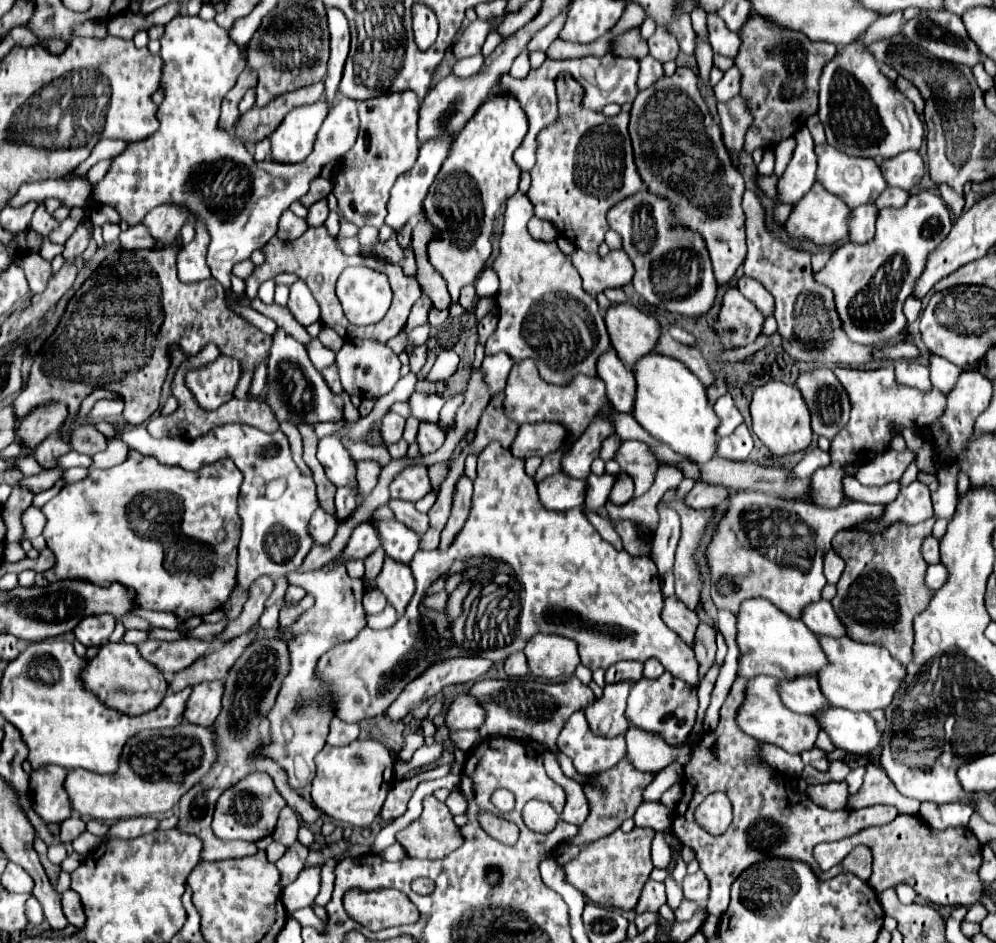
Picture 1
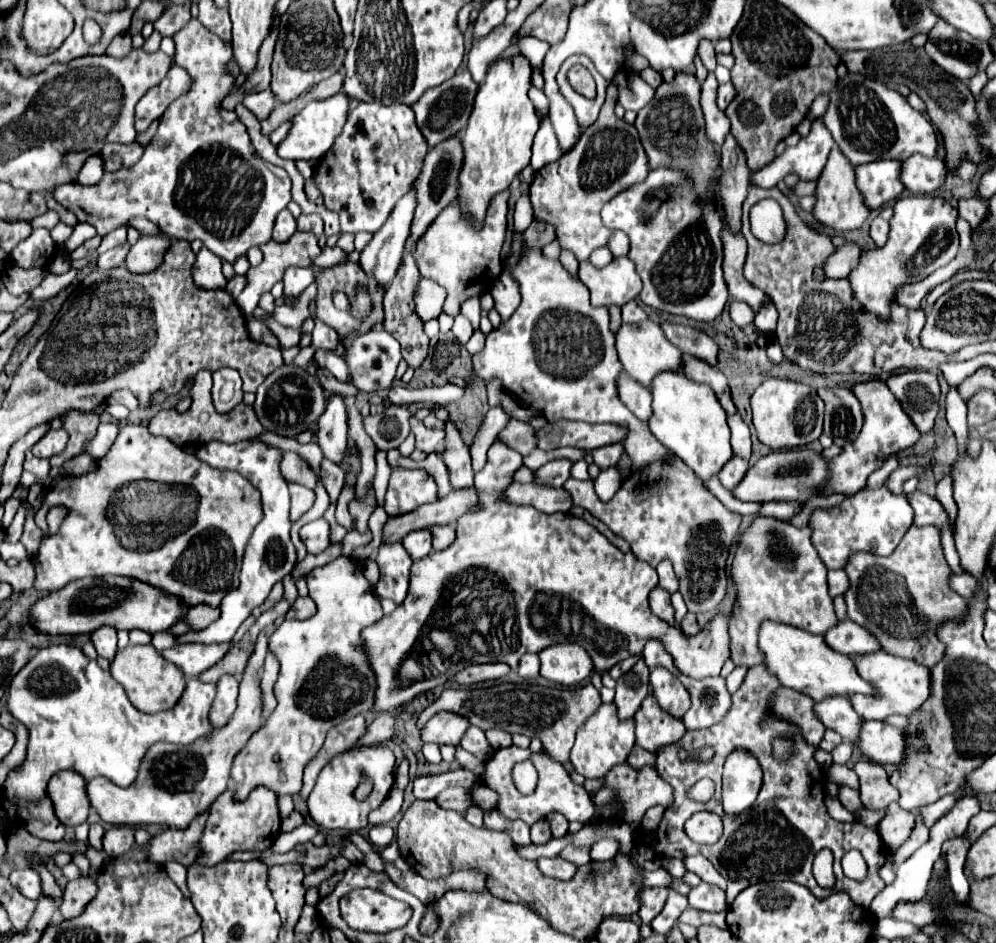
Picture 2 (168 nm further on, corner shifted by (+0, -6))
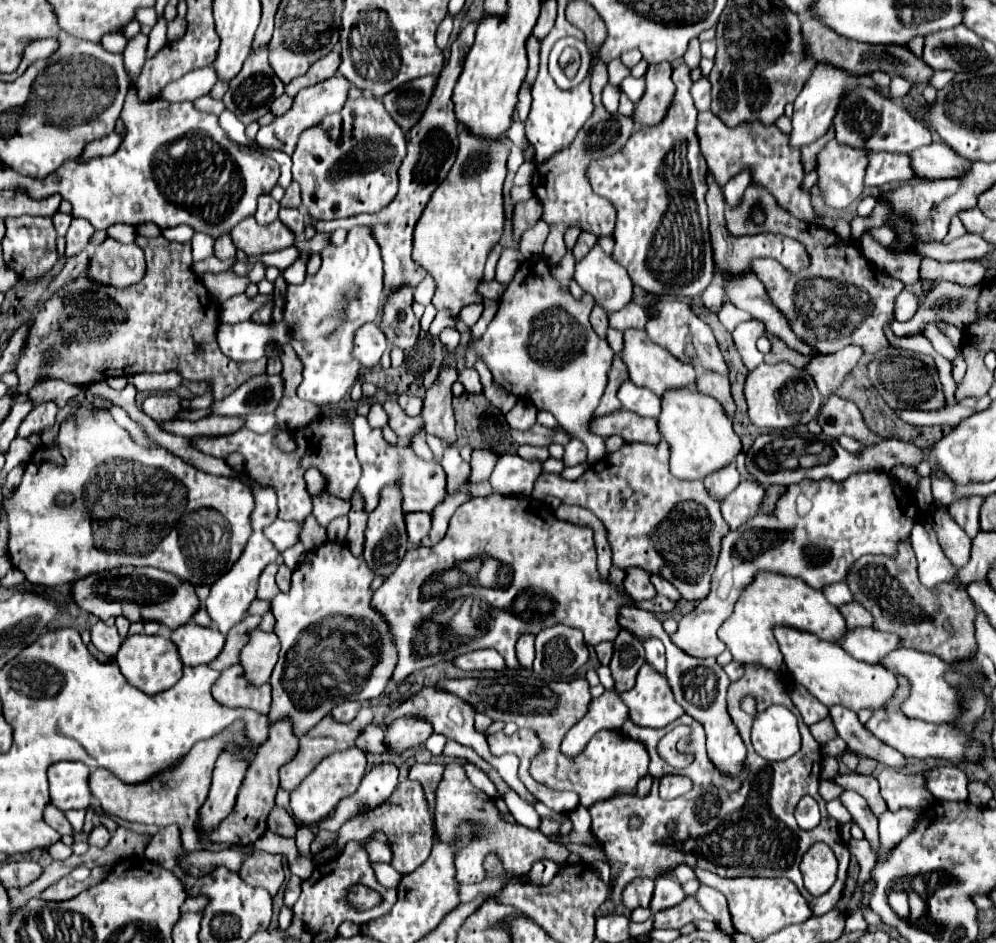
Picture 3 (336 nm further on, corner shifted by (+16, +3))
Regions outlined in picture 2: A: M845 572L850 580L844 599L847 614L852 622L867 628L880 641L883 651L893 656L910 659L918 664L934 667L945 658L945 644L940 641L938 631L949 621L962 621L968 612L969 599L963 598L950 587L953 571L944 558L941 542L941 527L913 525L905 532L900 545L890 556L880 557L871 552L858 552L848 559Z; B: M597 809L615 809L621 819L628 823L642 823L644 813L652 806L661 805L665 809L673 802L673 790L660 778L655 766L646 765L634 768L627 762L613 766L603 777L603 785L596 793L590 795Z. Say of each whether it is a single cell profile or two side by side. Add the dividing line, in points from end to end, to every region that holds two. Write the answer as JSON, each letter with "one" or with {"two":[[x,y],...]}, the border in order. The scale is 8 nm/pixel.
{"A":"one","B":"one"}

